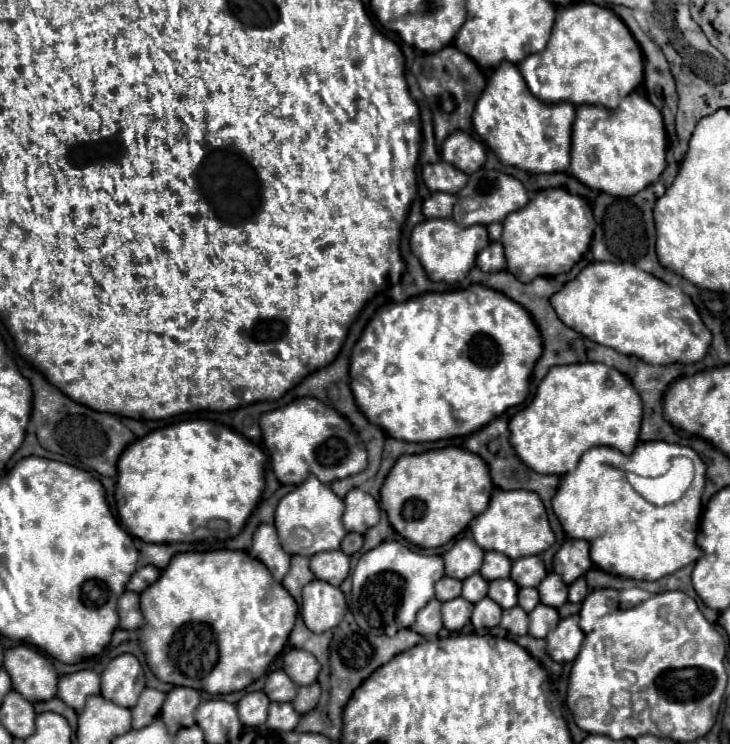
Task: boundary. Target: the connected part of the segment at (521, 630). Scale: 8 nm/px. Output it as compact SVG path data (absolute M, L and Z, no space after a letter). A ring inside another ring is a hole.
M519 606L505 610L503 620L501 620L501 628L509 630L511 634L517 634L517 636L527 634L527 628L529 628L527 612L523 612L523 608L519 608Z

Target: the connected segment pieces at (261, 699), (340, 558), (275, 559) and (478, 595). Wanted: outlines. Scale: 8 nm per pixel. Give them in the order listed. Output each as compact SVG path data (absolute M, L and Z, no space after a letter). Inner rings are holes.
M249 692L237 702L239 720L243 720L245 726L259 726L267 720L267 708L269 700L265 692Z
M331 550L331 552L319 552L311 556L311 570L315 578L325 580L333 586L339 586L347 574L349 574L349 556L341 550Z
M259 524L259 528L253 534L253 546L249 554L261 560L275 580L283 580L283 576L289 572L291 556L283 552L273 524Z
M479 574L469 576L467 580L463 580L463 598L475 604L487 596L487 586L489 584L487 584L487 580L483 580L483 576L479 576Z

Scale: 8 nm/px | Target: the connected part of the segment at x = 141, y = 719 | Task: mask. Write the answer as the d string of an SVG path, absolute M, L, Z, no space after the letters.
M145 688L139 696L137 706L131 710L133 712L133 728L143 728L143 726L151 724L159 716L163 702L165 702L163 692L155 690L155 688Z

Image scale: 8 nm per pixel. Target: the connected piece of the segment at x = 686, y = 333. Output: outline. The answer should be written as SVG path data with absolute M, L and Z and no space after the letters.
M593 262L585 266L577 278L567 282L557 294L551 296L551 306L557 316L579 334L589 340L609 346L621 354L637 356L649 364L673 364L673 362L699 362L703 360L709 344L711 332L703 324L697 308L691 298L677 286L669 286L667 282L635 268L635 264L619 264L619 262Z

